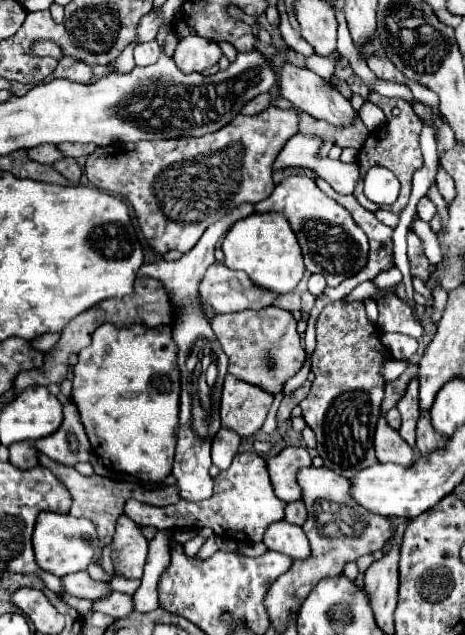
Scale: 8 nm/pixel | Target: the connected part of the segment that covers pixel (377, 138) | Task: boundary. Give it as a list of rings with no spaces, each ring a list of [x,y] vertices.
[[[369,93],[367,101],[369,101],[369,103],[375,103],[375,105],[377,105],[379,109],[383,109],[385,113],[391,113],[391,109],[397,107],[397,109],[401,111],[401,115],[399,115],[399,117],[391,117],[391,115],[389,115],[389,121],[387,121],[381,129],[373,131],[373,133],[367,137],[365,145],[361,147],[359,159],[357,159],[357,165],[359,165],[359,169],[361,169],[361,185],[363,185],[365,173],[367,173],[367,169],[369,169],[371,165],[381,165],[381,167],[391,169],[391,171],[397,175],[397,179],[401,181],[401,193],[399,193],[397,203],[385,205],[385,209],[389,209],[389,211],[393,211],[393,213],[401,213],[403,207],[407,205],[407,199],[409,199],[409,193],[411,193],[411,177],[413,177],[413,173],[415,173],[417,169],[423,167],[423,153],[421,153],[421,147],[419,147],[421,119],[413,113],[411,105],[407,105],[405,101],[387,99],[387,97],[381,97],[381,95],[377,95],[377,93]]]

